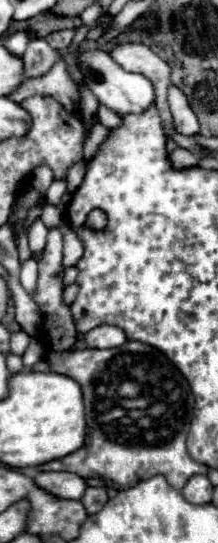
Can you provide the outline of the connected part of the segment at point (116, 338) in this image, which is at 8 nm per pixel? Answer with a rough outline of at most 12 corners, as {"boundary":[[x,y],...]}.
{"boundary":[[96,326],[86,334],[90,348],[116,348],[126,342],[118,326]]}

